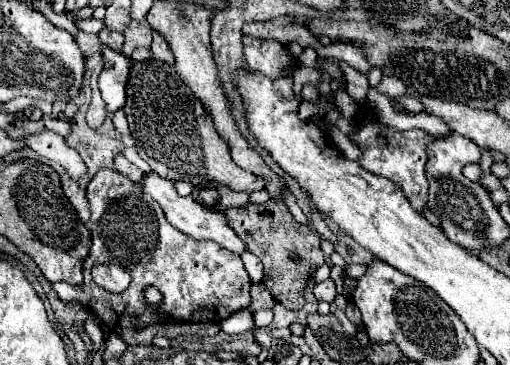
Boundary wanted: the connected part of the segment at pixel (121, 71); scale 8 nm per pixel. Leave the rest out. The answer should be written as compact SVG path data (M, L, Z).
M102 48L102 56L108 72L100 72L98 86L104 96L106 108L110 112L116 112L124 106L126 100L126 82L132 68L132 58L124 56L122 52L114 52L110 48Z

